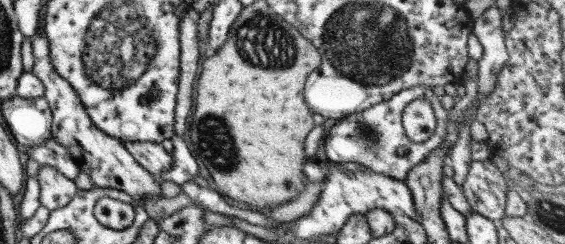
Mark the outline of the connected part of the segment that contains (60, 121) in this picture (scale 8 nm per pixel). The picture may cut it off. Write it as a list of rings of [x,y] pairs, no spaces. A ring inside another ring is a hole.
[[[41,29],[38,31],[40,34],[36,32],[36,35],[31,38],[33,55],[31,73],[40,79],[44,87],[41,96],[47,102],[52,116],[51,138],[58,141],[58,145],[66,147],[79,171],[88,174],[94,187],[126,195],[131,199],[133,205],[144,204],[145,197],[159,195],[160,180],[139,167],[134,158],[124,149],[120,140],[98,130],[98,127],[90,121],[76,91],[54,71],[54,67],[50,63],[50,55],[48,55],[48,39]]]

